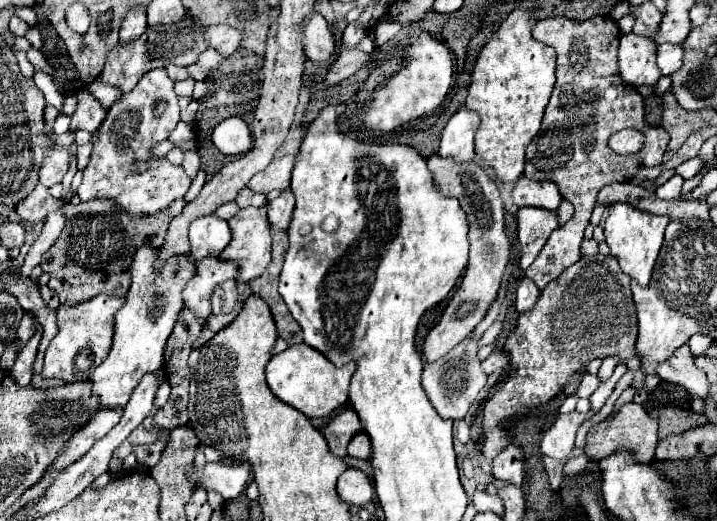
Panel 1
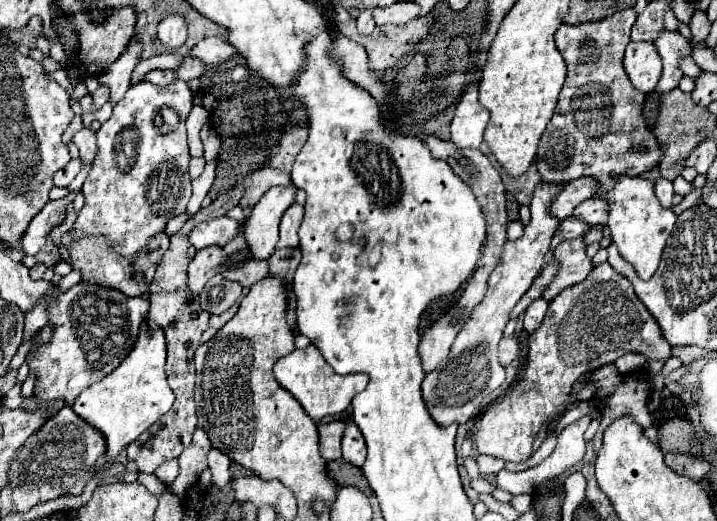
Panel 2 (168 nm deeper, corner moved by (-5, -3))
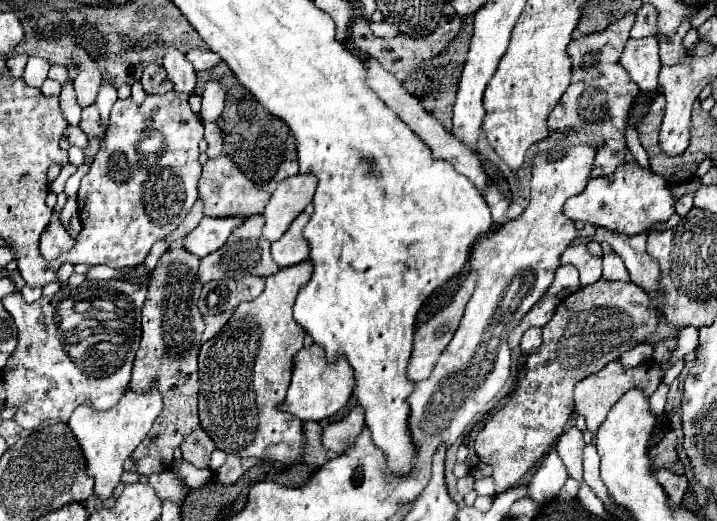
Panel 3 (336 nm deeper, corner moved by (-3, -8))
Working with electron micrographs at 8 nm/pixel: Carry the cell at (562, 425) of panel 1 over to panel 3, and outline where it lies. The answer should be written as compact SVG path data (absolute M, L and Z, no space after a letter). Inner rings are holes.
M570 427L566 433L560 435L556 443L556 451L568 469L568 475L582 481L582 449L584 449L584 439L582 431L576 427Z

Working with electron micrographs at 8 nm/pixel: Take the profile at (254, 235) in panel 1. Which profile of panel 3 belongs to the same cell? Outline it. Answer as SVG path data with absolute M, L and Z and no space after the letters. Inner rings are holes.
M294 175L294 177L284 179L272 193L262 213L266 219L264 229L262 229L262 239L270 243L278 241L286 233L288 225L312 201L314 191L316 191L314 175Z

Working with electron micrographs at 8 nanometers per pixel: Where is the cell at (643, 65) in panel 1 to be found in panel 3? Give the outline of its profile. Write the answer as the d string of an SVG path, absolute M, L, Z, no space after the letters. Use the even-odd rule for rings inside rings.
M644 37L644 39L628 39L620 63L630 73L632 81L646 93L656 91L658 87L658 71L660 71L660 57L658 57L658 39Z

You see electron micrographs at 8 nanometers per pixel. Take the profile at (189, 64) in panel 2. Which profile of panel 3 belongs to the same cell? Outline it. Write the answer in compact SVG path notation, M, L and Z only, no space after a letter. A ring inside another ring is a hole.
M148 65L144 69L144 75L142 75L140 83L142 83L146 93L168 93L168 91L174 89L172 81L168 79L162 65Z

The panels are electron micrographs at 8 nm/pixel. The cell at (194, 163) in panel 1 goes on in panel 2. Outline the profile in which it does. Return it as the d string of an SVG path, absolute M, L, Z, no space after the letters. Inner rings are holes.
M206 164L204 172L196 180L192 180L192 198L190 198L188 208L186 208L188 216L194 216L200 210L202 200L206 198L208 190L212 186L212 180L214 180L214 164Z

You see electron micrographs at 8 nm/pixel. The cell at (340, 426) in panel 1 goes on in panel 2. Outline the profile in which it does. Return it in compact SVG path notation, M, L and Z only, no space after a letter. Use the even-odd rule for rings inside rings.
M320 422L318 434L320 434L320 456L324 460L338 460L342 456L340 442L342 442L342 430L344 422Z

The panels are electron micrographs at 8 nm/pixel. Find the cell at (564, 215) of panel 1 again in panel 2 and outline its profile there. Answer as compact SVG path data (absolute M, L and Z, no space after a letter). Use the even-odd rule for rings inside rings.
M602 198L584 200L574 210L574 218L582 218L584 222L592 222L592 224L606 224L606 214L608 214L608 206Z

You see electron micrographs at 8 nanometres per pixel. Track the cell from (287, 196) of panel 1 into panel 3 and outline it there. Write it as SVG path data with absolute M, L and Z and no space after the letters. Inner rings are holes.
M300 213L288 227L288 231L276 243L272 243L272 259L278 267L296 265L308 257L308 243L302 237L302 229L308 219L308 213Z

